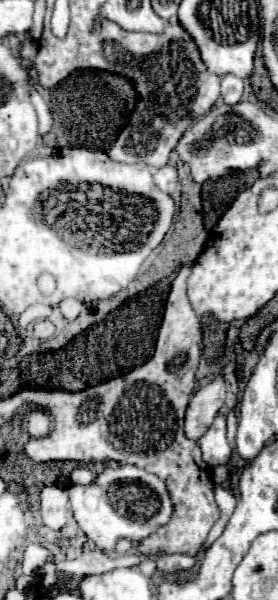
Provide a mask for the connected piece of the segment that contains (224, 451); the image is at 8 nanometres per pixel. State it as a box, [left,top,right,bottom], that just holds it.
[199,415,231,467]

